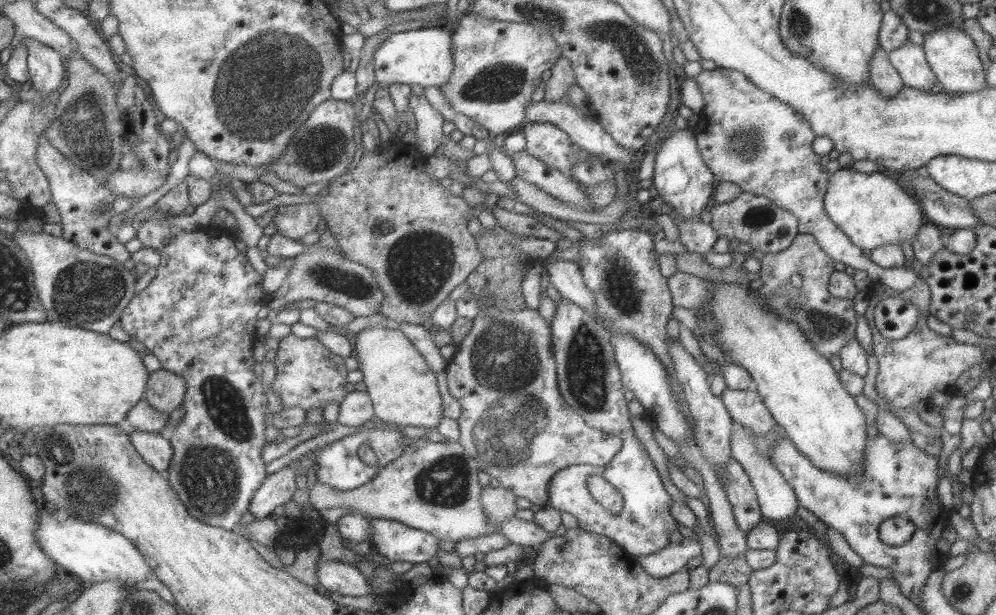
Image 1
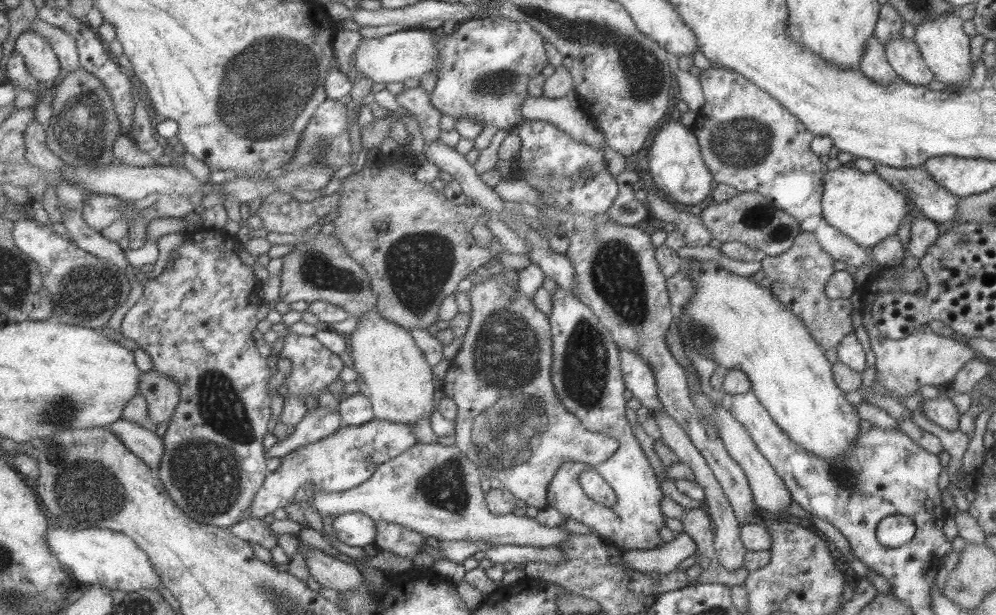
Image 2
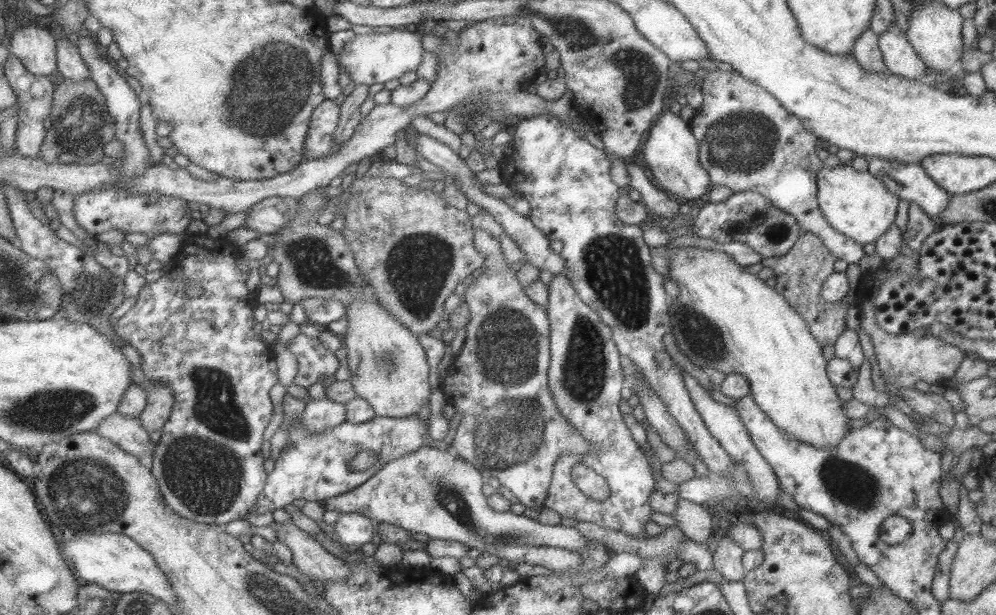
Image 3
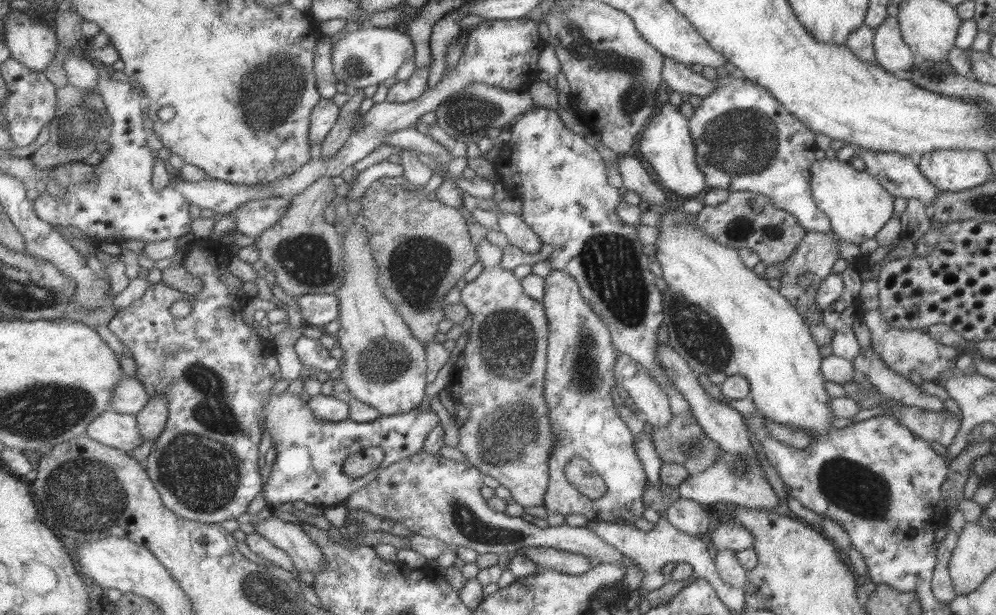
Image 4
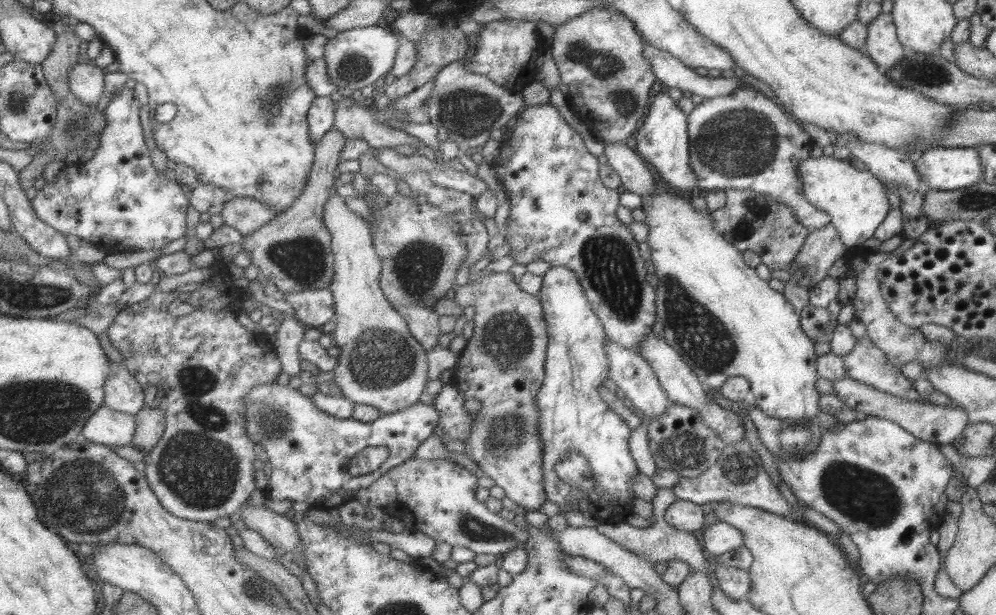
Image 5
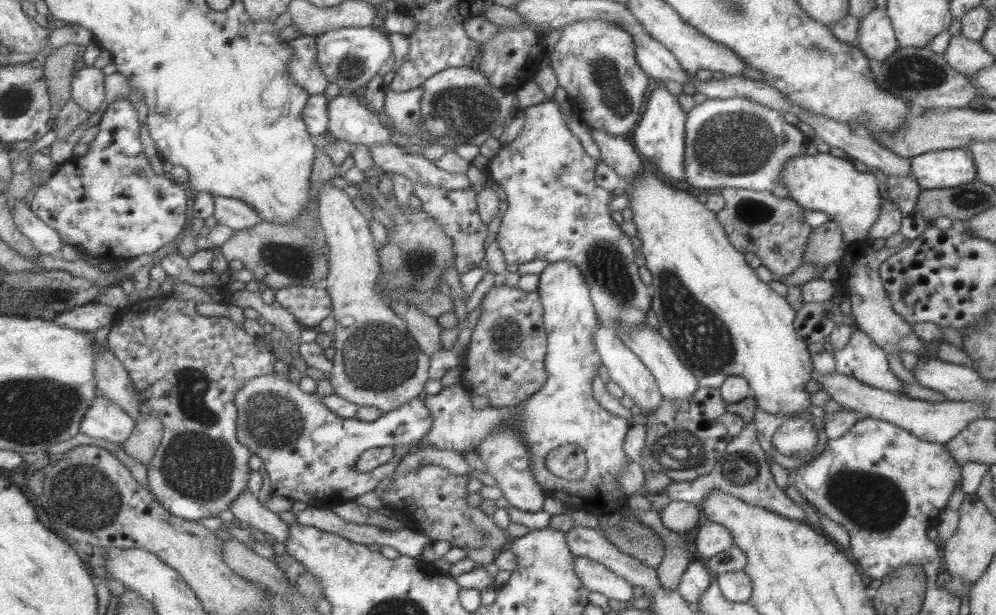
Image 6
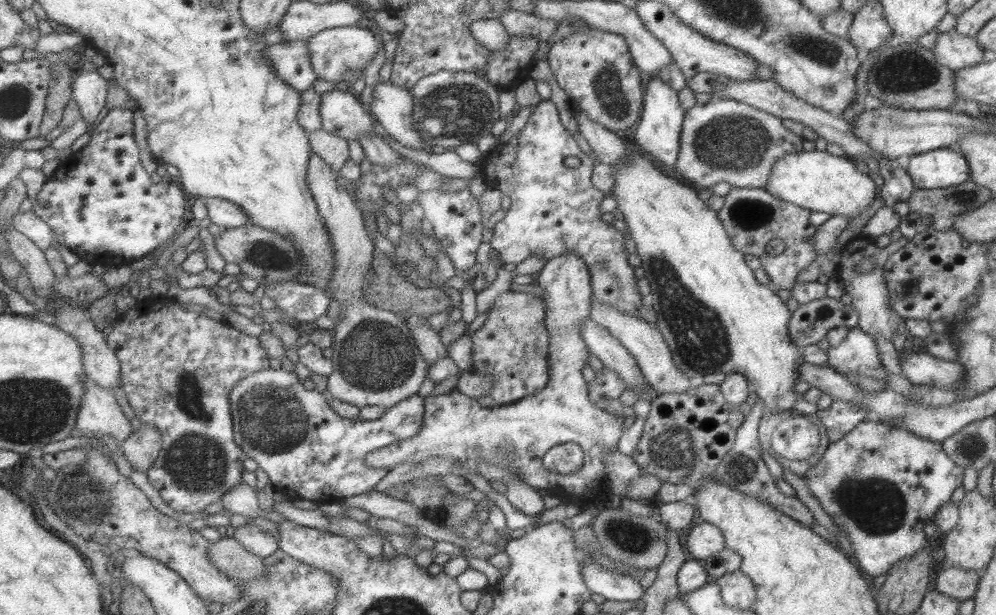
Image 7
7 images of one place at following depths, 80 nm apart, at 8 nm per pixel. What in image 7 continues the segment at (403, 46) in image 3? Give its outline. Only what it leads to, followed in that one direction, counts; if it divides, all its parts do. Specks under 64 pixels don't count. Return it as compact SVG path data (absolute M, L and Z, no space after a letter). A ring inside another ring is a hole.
M357 26L335 27L322 30L309 40L310 55L315 72L329 83L344 81L348 86L355 84L363 74L369 62L383 48L383 42L371 30Z

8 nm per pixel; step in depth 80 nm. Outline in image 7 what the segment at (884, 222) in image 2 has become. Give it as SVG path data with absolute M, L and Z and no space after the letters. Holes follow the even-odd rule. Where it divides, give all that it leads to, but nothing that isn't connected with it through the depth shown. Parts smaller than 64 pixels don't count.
M813 149L784 154L772 164L764 192L810 212L826 213L829 216L845 216L851 222L875 199L878 180L870 174L860 173L851 158L833 156L826 150Z

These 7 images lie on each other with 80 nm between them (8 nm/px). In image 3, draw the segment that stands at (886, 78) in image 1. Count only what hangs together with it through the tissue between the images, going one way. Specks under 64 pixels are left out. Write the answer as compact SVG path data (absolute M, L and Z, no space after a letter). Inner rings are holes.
M865 29L853 42L850 54L864 71L890 73L882 61L881 51L877 46L877 35L871 29Z

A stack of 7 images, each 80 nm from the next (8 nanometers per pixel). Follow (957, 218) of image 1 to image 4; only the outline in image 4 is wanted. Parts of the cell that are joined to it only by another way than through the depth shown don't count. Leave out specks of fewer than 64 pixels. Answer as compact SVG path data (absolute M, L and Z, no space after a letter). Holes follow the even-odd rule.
M851 145L855 157L861 158L866 164L865 172L868 172L879 185L888 190L888 194L893 198L915 198L919 200L925 208L931 206L931 202L935 200L935 196L940 190L934 188L931 183L919 172L917 165L913 164L908 156L901 156L898 152L875 152Z

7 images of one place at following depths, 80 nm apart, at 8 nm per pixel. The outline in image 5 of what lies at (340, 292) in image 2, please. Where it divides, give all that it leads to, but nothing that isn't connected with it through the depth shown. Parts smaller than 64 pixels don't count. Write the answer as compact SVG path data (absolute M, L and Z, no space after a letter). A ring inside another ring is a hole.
M330 129L316 145L314 167L308 176L307 188L291 209L281 213L273 222L265 224L255 234L243 236L242 243L226 243L221 248L220 258L225 264L234 263L235 258L247 251L251 253L253 265L273 282L278 292L329 289L335 275L335 253L333 235L325 225L325 206L331 196L337 194L337 166L348 138L338 130Z

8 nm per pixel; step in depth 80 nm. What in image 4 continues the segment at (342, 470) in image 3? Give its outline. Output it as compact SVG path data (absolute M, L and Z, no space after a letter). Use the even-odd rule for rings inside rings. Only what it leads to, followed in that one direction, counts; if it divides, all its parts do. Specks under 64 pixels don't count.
M293 392L272 394L268 400L262 412L262 427L276 444L276 457L273 471L261 494L270 508L299 500L319 507L341 505L360 488L378 479L380 470L421 453L427 437L441 424L439 414L427 408L416 408L398 415L382 415L373 422L357 422L351 418L326 421L316 417L310 404ZM369 447L383 447L385 450L386 459L381 468L361 478L348 476L344 469L346 460Z

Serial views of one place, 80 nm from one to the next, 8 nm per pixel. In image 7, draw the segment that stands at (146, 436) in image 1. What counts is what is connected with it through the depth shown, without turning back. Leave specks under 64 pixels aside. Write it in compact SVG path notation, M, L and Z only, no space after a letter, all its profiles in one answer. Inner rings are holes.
M88 376L84 378L86 394L82 396L82 408L78 414L77 428L98 433L107 433L122 442L131 436L131 424L125 418L117 396L104 389Z

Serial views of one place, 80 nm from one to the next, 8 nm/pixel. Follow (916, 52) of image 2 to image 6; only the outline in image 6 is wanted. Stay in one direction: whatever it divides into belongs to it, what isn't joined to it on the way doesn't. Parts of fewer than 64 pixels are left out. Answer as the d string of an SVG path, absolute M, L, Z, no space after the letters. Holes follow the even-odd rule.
M873 5L858 22L856 46L875 64L889 56L898 46L884 8Z

